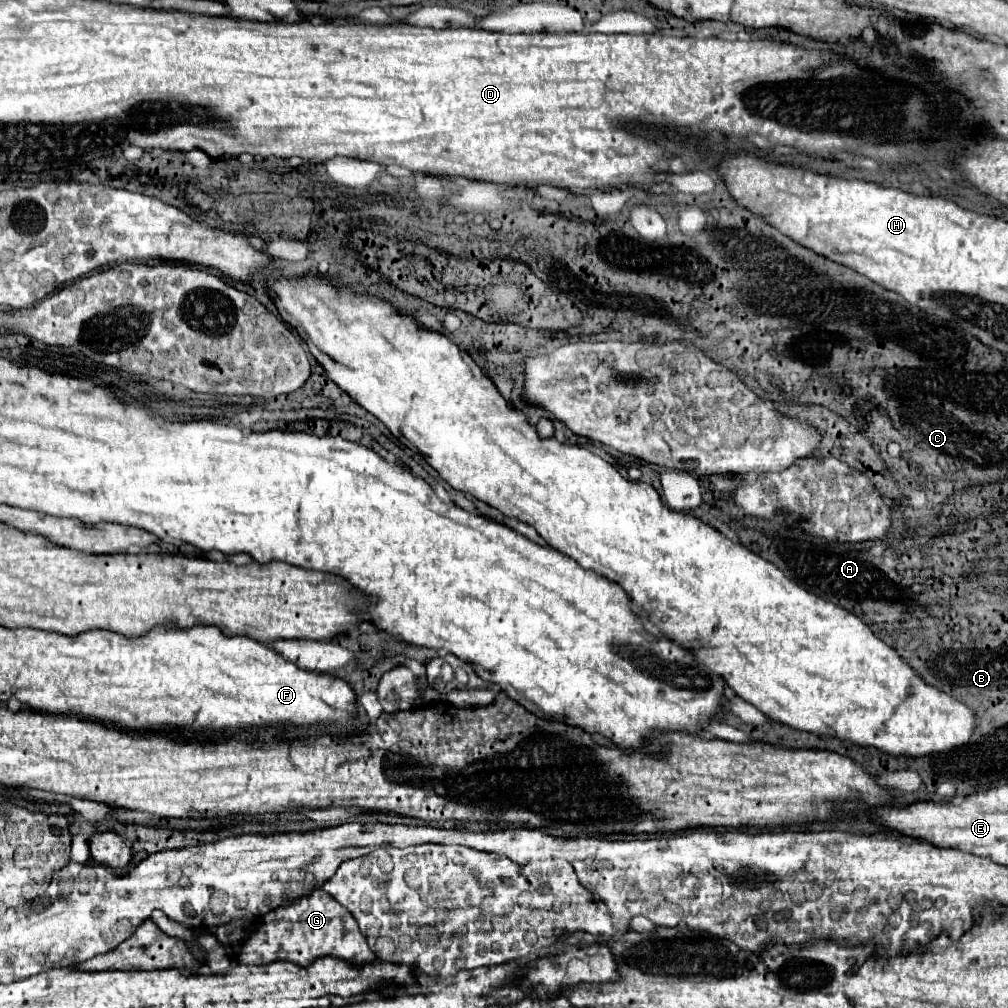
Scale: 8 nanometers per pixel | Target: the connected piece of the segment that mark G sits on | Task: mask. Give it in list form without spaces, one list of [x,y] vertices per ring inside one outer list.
[[[318,889],[310,897],[300,899],[294,905],[278,907],[266,913],[250,933],[246,943],[242,943],[238,963],[264,965],[276,959],[286,959],[302,967],[308,967],[312,961],[324,955],[334,955],[354,965],[366,965],[376,961],[374,953],[366,943],[366,937],[360,933],[358,923],[354,923],[350,911],[338,905],[336,899],[326,895],[326,891]]]

